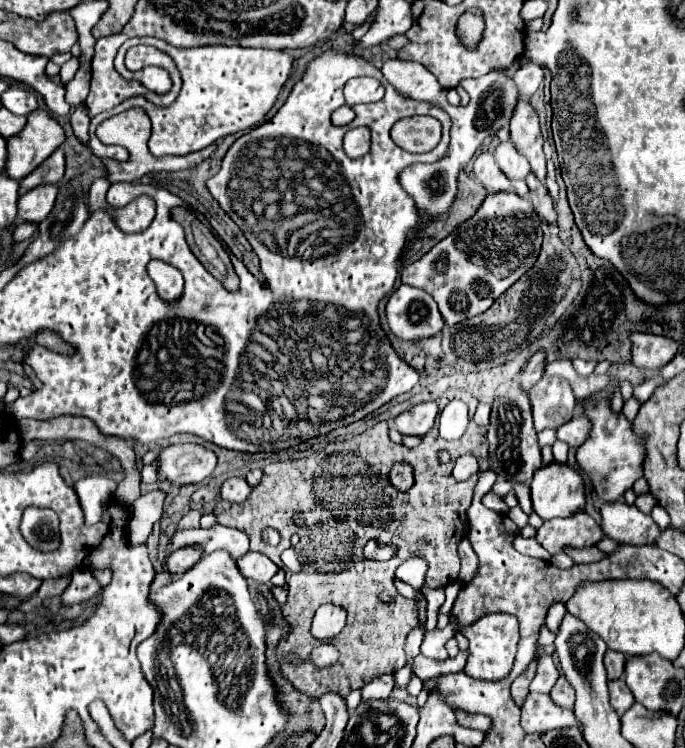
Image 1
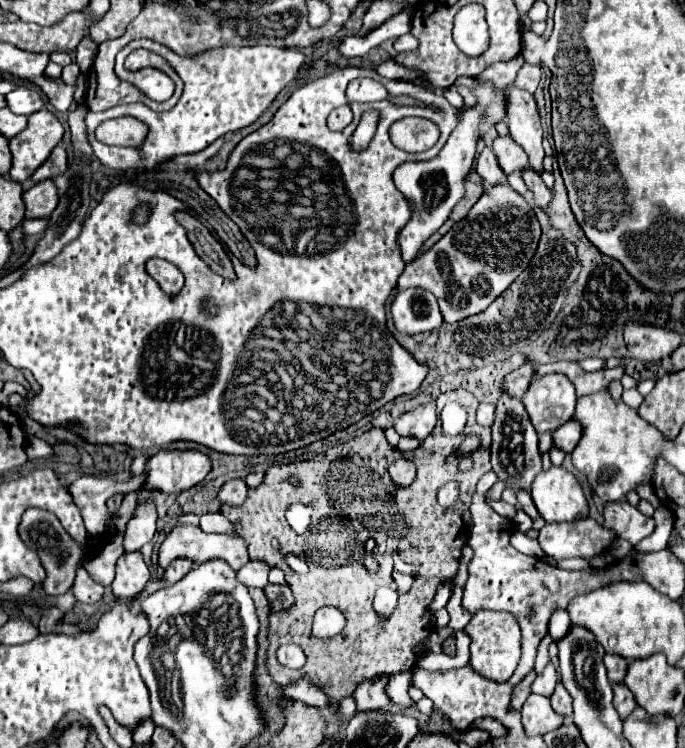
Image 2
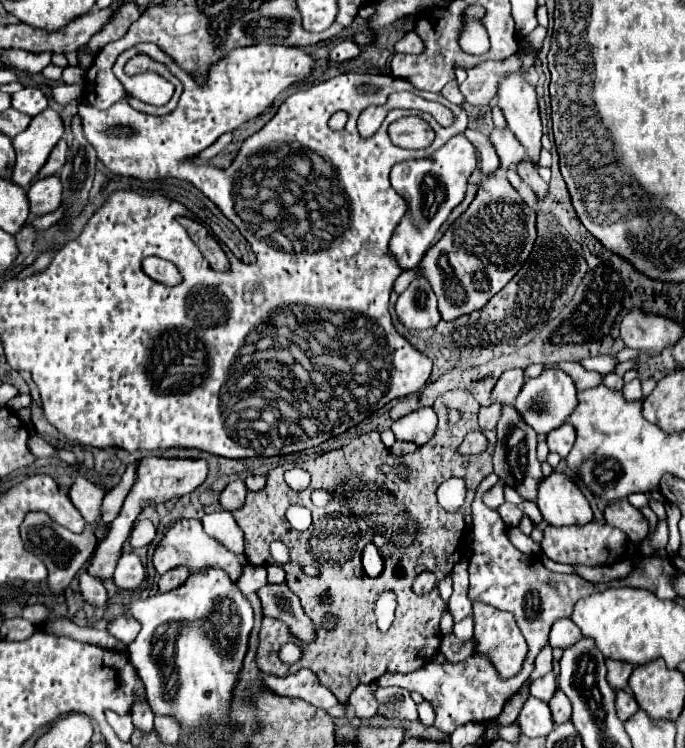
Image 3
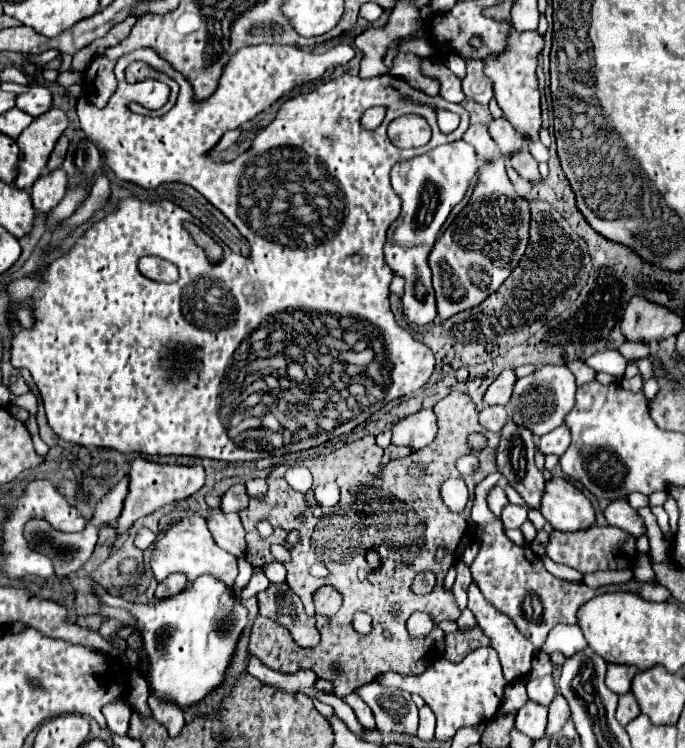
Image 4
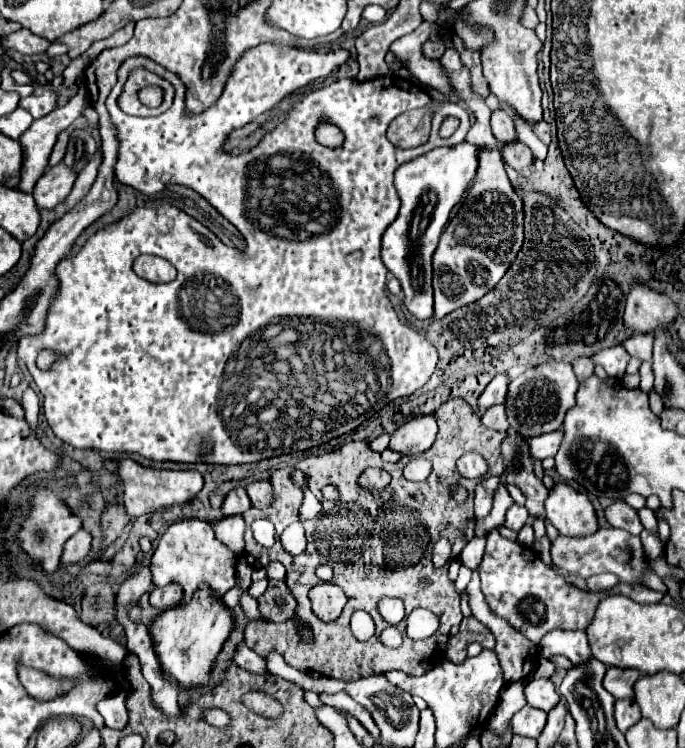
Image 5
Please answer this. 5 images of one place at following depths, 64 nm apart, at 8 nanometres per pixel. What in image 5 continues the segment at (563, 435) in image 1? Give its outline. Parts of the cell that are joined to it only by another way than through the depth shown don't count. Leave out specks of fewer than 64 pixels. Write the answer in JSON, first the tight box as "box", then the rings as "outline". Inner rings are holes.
{"box":[528,430,562,460],"outline":[[[560,430],[552,432],[552,434],[542,434],[542,436],[530,438],[528,446],[530,446],[532,460],[544,460],[544,458],[554,456],[556,448],[560,446],[560,440],[562,440],[562,432]]]}

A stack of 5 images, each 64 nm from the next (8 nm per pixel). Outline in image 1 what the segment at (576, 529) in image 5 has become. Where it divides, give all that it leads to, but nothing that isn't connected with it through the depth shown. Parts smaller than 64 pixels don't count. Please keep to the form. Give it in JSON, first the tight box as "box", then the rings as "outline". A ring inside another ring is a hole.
{"box":[532,464,586,520],"outline":[[[548,464],[532,478],[532,504],[542,520],[584,512],[586,496],[580,474],[566,464]]]}

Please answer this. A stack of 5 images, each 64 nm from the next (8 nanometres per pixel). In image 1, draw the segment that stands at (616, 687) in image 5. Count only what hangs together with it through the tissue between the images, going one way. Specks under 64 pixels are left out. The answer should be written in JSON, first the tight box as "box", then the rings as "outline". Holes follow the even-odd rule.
{"box":[604,652,626,680],"outline":[[[606,652],[604,654],[604,666],[608,672],[608,680],[618,680],[624,674],[626,656],[620,656],[620,652]]]}

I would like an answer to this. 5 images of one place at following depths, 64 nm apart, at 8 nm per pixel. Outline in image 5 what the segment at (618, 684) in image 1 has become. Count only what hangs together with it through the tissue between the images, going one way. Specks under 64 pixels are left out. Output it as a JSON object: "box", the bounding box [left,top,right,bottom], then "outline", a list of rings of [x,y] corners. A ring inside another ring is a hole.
{"box":[614,700,640,732],"outline":[[[616,700],[614,704],[614,720],[620,732],[626,732],[632,724],[640,720],[640,708],[634,700]]]}

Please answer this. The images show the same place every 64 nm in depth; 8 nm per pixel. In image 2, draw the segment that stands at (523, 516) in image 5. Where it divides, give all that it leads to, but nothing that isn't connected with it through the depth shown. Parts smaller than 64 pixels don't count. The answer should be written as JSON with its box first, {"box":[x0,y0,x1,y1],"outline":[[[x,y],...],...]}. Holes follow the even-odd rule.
{"box":[490,500,516,520],"outline":[[[498,500],[498,502],[490,502],[490,506],[492,506],[500,516],[504,516],[504,518],[508,518],[508,520],[512,520],[512,518],[516,516],[516,506],[506,504],[506,502],[502,502],[502,500]]]}

